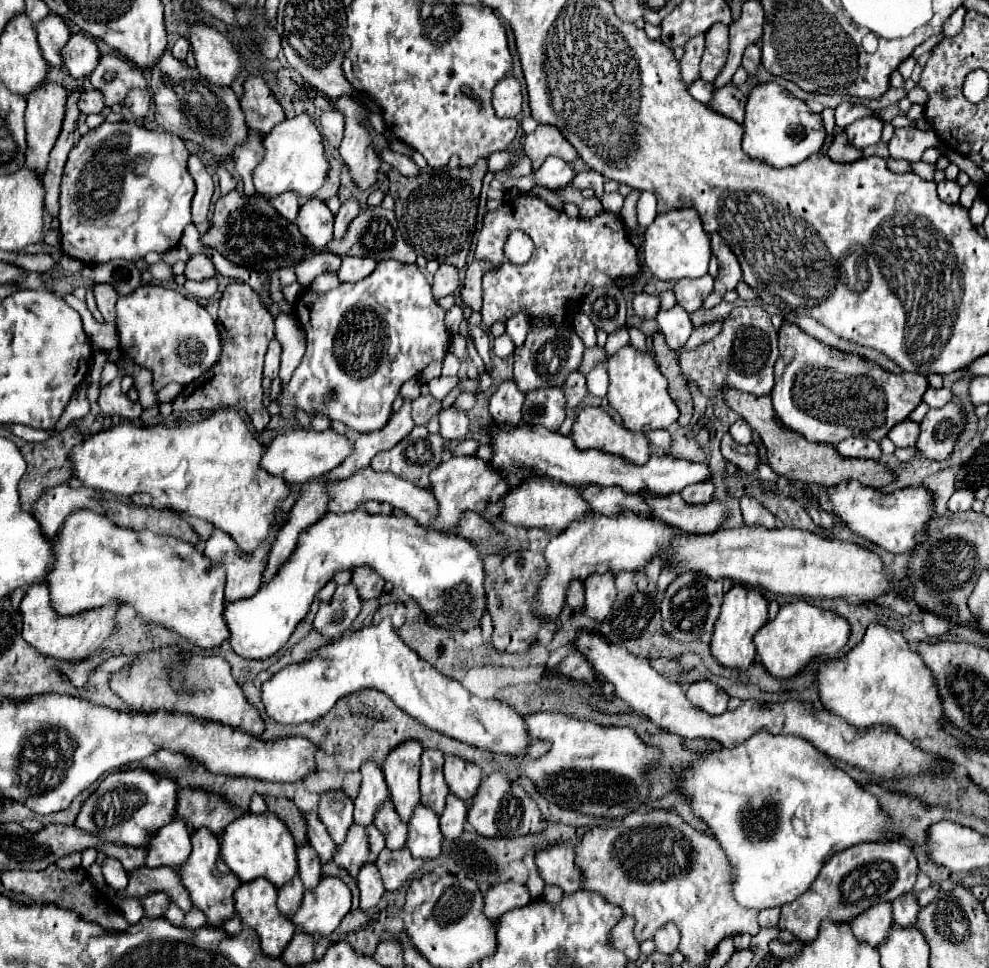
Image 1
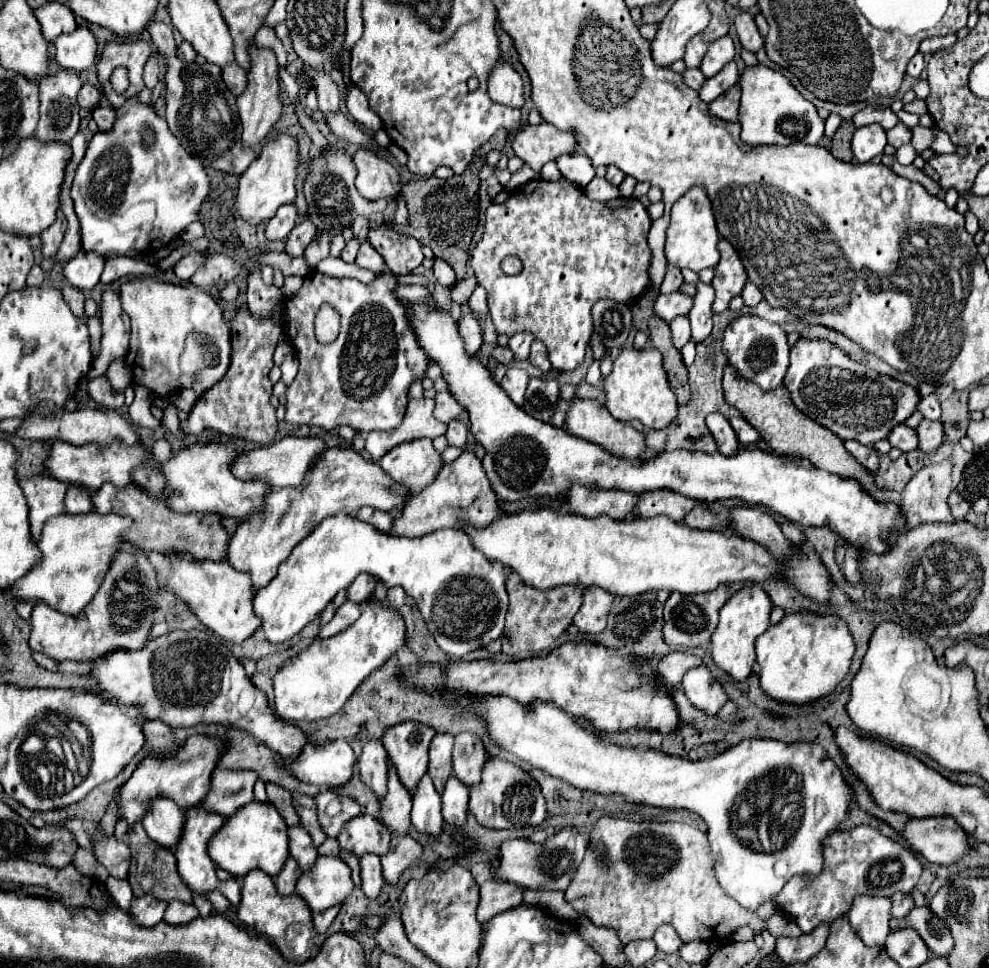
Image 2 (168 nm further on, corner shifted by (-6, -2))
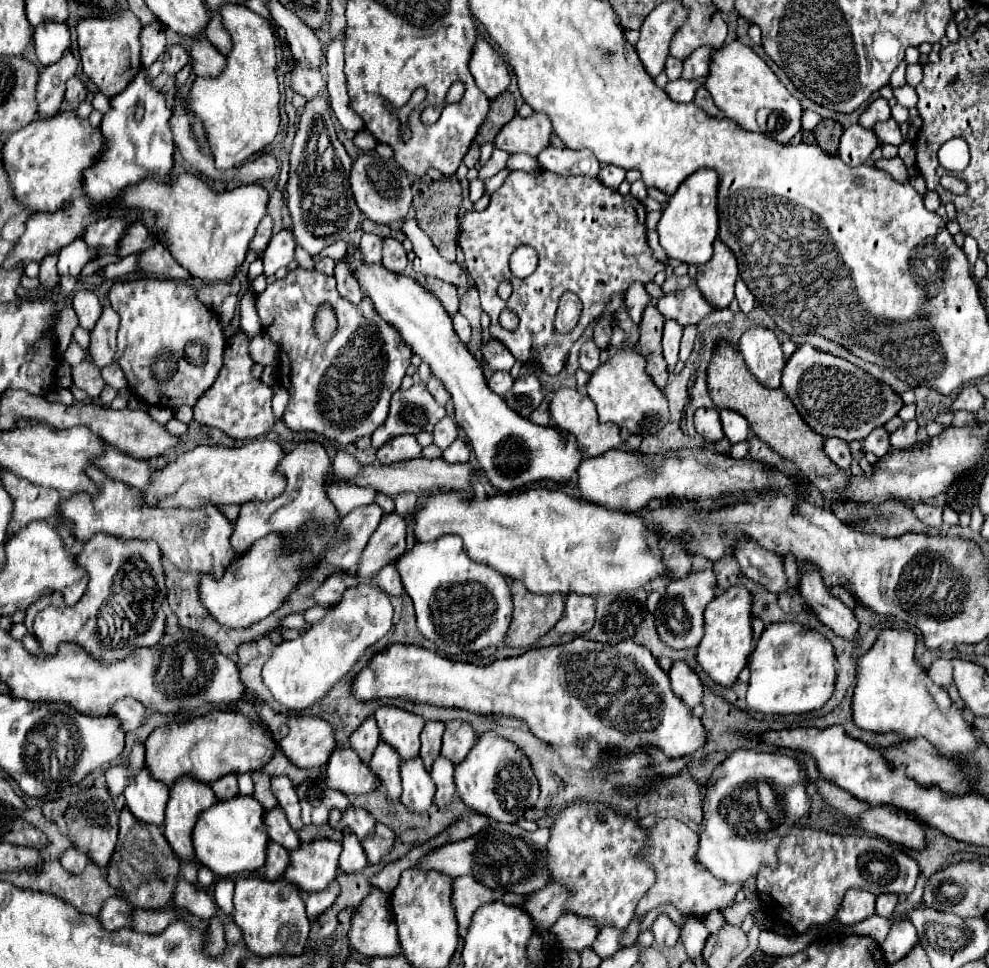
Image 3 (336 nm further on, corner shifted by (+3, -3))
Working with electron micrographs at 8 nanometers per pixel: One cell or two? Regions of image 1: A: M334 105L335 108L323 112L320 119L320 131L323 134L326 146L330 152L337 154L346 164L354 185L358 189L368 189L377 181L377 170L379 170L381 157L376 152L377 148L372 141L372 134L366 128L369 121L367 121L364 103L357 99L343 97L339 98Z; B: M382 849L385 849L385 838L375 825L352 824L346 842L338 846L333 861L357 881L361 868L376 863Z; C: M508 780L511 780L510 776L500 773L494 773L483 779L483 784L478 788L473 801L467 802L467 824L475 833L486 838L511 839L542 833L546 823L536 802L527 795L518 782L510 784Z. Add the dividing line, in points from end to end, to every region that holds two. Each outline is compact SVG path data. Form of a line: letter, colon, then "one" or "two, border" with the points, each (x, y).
A: two, border (334, 109), (342, 117), (344, 126), (337, 154)
B: one
C: one

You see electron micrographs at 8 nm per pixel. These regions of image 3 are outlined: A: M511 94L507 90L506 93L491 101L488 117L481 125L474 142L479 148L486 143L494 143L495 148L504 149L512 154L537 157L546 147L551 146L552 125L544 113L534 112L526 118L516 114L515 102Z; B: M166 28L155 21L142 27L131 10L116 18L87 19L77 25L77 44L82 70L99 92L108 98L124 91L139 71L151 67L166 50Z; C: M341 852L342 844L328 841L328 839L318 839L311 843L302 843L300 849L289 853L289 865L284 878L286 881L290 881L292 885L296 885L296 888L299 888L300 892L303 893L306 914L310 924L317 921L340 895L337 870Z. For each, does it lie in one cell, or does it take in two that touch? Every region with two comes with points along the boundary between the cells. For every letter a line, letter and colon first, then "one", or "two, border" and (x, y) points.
A: two, border (515, 113), (498, 131), (494, 137), (494, 142)
B: two, border (142, 27), (139, 33), (141, 45), (139, 60), (143, 68)
C: two, border (336, 880), (323, 891), (310, 892), (303, 895)

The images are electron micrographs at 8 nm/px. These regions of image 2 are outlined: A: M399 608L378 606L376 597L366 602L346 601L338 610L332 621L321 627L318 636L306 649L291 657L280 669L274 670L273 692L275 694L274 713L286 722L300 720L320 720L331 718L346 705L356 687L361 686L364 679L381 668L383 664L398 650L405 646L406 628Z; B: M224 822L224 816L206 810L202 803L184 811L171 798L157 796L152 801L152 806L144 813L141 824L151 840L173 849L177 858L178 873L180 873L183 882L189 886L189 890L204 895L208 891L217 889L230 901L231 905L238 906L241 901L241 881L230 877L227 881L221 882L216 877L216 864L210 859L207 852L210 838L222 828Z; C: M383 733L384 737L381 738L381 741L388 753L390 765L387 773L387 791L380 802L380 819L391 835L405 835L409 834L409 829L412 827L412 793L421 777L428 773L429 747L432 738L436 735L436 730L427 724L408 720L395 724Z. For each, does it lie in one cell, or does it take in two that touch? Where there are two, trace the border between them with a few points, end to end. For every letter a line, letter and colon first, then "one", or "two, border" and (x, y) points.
A: two, border (360, 605), (358, 617), (345, 628), (325, 638), (317, 637)
B: two, border (185, 811), (181, 832), (174, 849)
C: two, border (390, 764), (396, 769), (400, 781), (411, 793)

